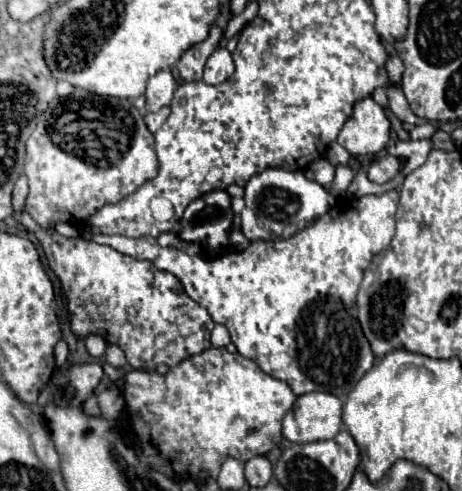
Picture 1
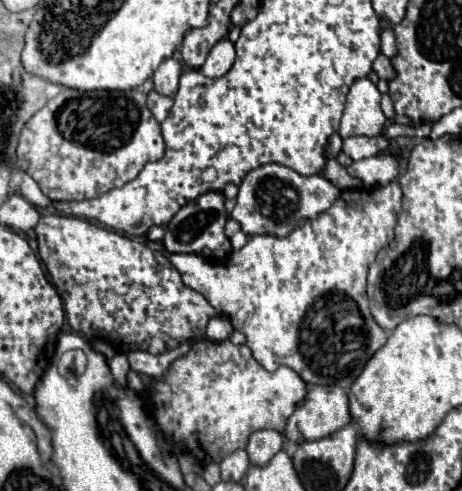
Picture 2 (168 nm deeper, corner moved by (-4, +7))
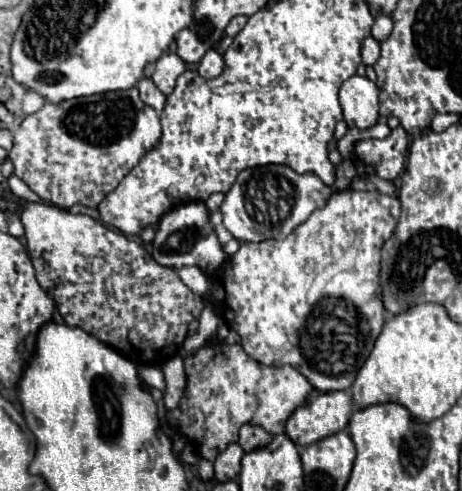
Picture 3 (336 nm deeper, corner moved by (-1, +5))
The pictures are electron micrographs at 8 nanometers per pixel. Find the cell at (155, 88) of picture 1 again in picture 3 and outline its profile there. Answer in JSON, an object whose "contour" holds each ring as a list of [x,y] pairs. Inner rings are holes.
{"contour":[[[163,54],[159,60],[157,60],[157,68],[155,68],[155,74],[153,74],[153,82],[155,86],[167,96],[173,92],[175,88],[175,80],[177,76],[185,70],[185,62],[181,62],[181,58],[177,54]]]}

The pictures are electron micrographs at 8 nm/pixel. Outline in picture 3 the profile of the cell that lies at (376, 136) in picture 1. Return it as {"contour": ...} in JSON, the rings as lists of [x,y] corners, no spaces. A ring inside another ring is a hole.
{"contour":[[[351,76],[339,90],[339,102],[349,128],[367,130],[379,118],[379,90],[365,76]]]}

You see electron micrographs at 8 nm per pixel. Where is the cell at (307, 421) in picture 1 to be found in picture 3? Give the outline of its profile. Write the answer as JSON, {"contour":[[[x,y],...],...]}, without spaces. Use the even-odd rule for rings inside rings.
{"contour":[[[311,392],[307,402],[287,420],[285,434],[299,446],[309,446],[329,434],[341,432],[353,414],[347,392]]]}

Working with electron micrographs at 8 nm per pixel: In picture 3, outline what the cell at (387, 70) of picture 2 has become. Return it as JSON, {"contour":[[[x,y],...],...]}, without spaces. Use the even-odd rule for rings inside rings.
{"contour":[[[371,36],[365,38],[361,56],[363,56],[363,64],[365,64],[365,66],[373,66],[373,64],[379,60],[379,56],[381,56],[381,52],[379,52],[379,42],[375,42]]]}

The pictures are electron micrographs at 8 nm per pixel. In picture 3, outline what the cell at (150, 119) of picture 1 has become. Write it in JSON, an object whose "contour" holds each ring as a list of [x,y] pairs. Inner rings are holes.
{"contour":[[[141,78],[137,84],[139,92],[141,92],[141,100],[151,106],[157,114],[161,114],[161,110],[165,108],[165,96],[157,90],[157,86],[153,84],[151,78]]]}

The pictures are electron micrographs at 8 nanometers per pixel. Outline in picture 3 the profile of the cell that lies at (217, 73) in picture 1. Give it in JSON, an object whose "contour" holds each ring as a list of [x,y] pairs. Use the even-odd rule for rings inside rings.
{"contour":[[[211,48],[205,56],[203,56],[203,60],[199,62],[199,74],[203,76],[203,78],[217,78],[221,72],[223,72],[223,56],[215,50],[215,48]]]}

